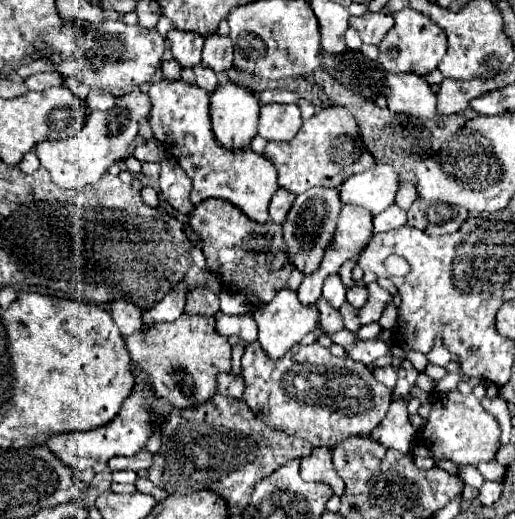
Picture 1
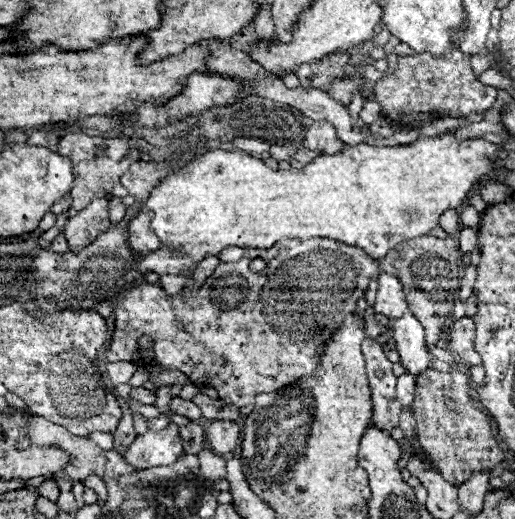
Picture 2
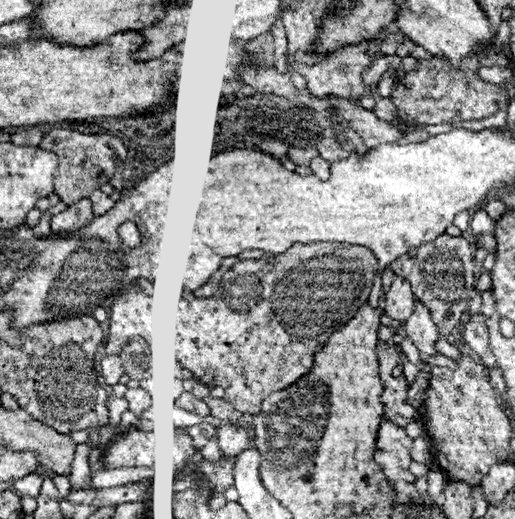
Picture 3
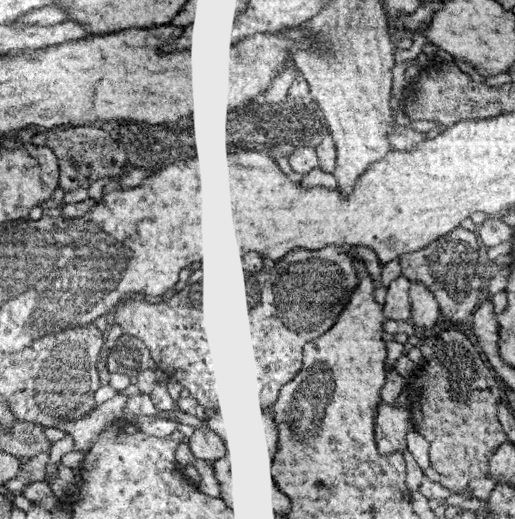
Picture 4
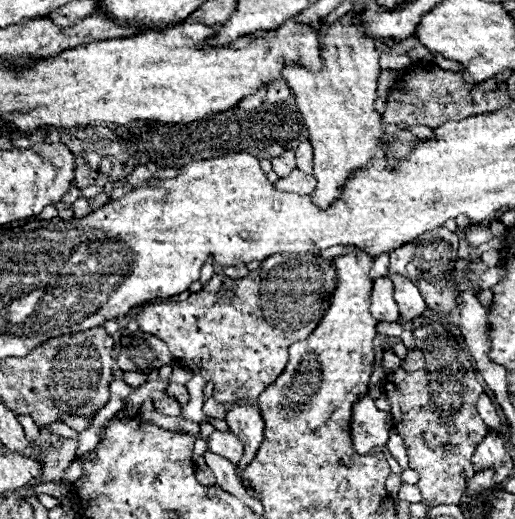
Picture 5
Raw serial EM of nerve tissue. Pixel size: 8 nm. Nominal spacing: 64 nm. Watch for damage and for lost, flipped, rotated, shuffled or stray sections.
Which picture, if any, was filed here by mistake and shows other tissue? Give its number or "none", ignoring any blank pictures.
1

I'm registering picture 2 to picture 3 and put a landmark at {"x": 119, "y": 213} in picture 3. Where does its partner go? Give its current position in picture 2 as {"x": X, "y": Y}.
{"x": 133, "y": 214}

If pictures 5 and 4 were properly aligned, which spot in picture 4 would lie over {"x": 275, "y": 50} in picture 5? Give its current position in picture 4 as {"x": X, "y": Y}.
{"x": 295, "y": 50}

